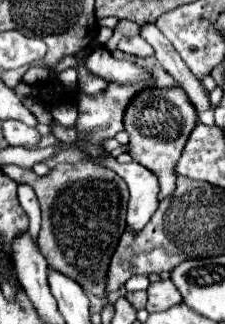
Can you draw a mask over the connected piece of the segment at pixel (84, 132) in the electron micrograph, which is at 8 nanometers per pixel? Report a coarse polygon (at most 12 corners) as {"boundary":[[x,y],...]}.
{"boundary":[[137,86],[77,94],[79,138],[99,146],[123,130]]}

